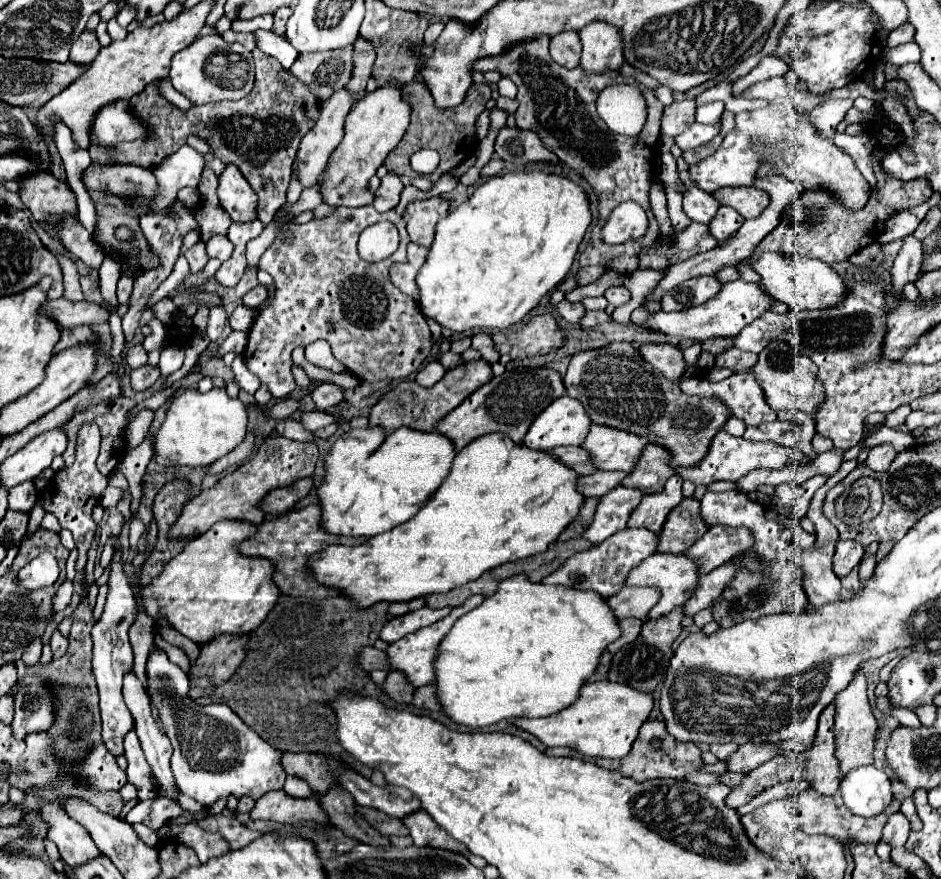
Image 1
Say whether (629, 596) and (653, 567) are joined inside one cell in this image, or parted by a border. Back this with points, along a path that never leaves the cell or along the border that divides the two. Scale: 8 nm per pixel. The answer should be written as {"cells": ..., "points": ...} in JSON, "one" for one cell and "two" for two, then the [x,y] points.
{"cells":"two","points":[[624,586],[653,586],[661,590],[657,605],[649,613],[650,618]]}

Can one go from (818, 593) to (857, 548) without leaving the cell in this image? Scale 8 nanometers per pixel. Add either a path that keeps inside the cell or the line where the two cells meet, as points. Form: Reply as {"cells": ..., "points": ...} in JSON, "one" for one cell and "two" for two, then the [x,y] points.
{"cells":"two","points":[[836,542],[833,557],[833,571],[835,571],[835,573],[841,578]]}

